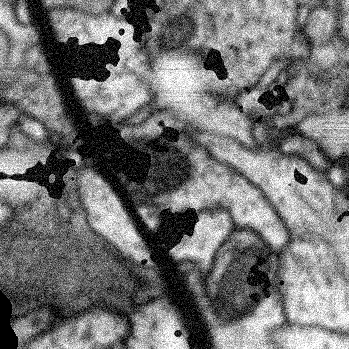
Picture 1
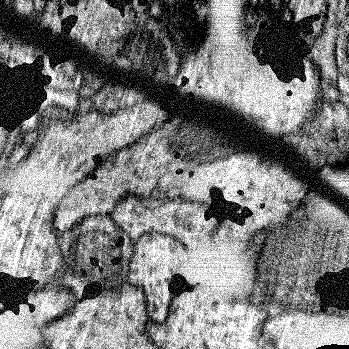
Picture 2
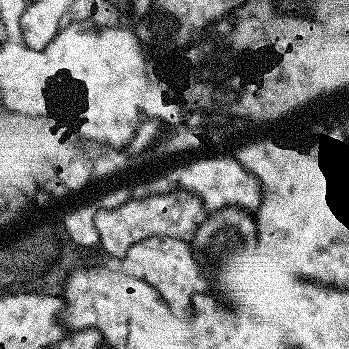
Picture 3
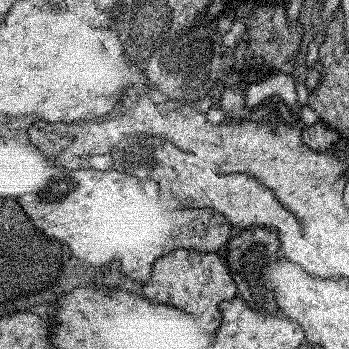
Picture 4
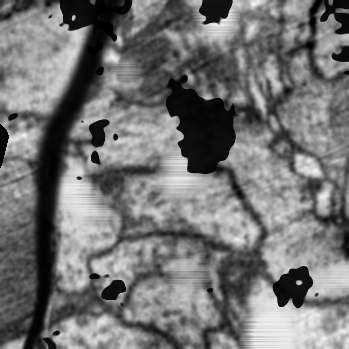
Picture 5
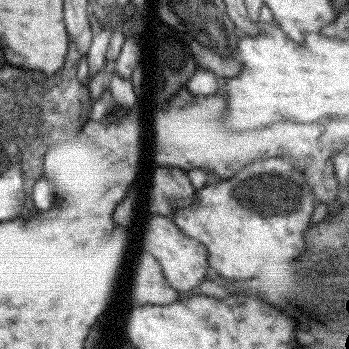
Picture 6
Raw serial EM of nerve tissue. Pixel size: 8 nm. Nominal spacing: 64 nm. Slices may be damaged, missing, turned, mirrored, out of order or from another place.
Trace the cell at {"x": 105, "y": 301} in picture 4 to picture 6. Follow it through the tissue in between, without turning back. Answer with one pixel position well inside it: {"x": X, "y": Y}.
{"x": 245, "y": 334}

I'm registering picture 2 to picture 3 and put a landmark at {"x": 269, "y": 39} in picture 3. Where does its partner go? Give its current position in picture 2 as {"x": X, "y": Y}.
{"x": 107, "y": 29}

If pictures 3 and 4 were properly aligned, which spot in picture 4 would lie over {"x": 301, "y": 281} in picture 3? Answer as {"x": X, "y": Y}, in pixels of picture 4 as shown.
{"x": 327, "y": 286}

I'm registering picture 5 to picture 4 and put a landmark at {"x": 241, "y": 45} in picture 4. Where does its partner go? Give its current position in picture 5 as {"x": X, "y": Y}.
{"x": 202, "y": 42}

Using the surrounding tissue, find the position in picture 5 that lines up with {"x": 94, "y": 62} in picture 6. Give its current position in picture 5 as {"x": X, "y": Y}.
{"x": 271, "y": 72}

